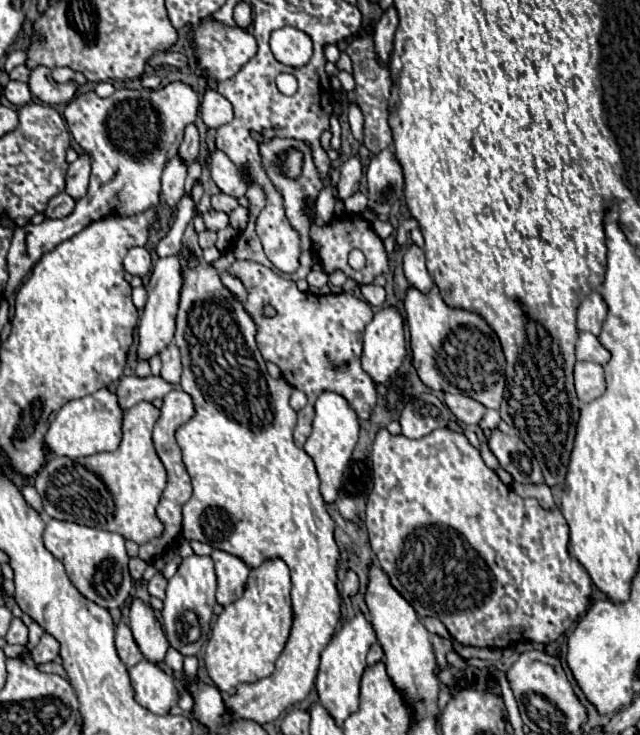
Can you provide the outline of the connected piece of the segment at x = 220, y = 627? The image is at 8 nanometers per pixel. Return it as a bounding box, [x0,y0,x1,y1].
[204,559,290,695]

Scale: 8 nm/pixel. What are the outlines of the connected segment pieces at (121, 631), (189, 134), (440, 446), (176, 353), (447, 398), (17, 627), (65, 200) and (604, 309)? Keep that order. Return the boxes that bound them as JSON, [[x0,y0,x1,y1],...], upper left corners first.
[[116,623,144,667],[178,125,198,165],[366,427,592,649],[162,343,182,385],[444,393,486,425],[6,619,28,645],[46,193,74,219],[578,291,608,335]]

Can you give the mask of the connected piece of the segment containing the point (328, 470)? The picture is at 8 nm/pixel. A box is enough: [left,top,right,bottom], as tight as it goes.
[304,393,360,503]

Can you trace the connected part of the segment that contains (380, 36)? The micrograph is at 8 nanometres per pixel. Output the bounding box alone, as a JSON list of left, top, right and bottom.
[374,5,398,63]

